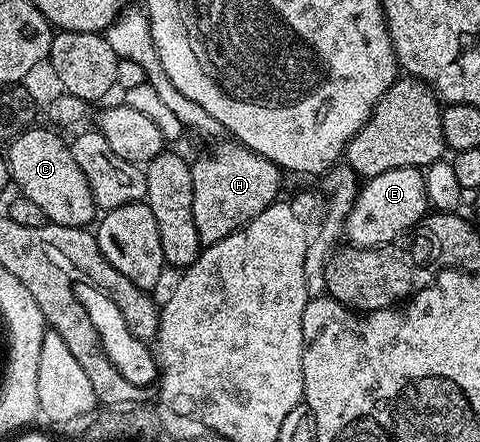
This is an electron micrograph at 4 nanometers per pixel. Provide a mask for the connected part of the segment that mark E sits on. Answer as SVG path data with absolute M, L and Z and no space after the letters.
M416 166L391 168L391 172L379 172L379 176L364 179L353 208L345 218L343 234L346 239L349 237L348 245L358 250L386 246L414 229L429 209L424 173Z

